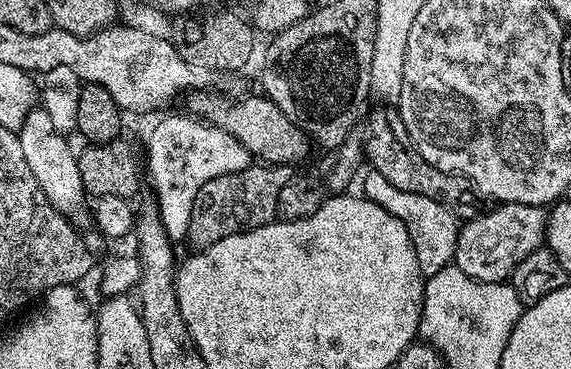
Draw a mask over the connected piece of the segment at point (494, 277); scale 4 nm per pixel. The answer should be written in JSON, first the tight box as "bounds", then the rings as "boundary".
{"bounds":[454,203,548,283],"boundary":[[[499,203],[488,208],[460,228],[454,265],[481,283],[506,282],[517,263],[544,244],[548,216],[548,210],[541,205]]]}

